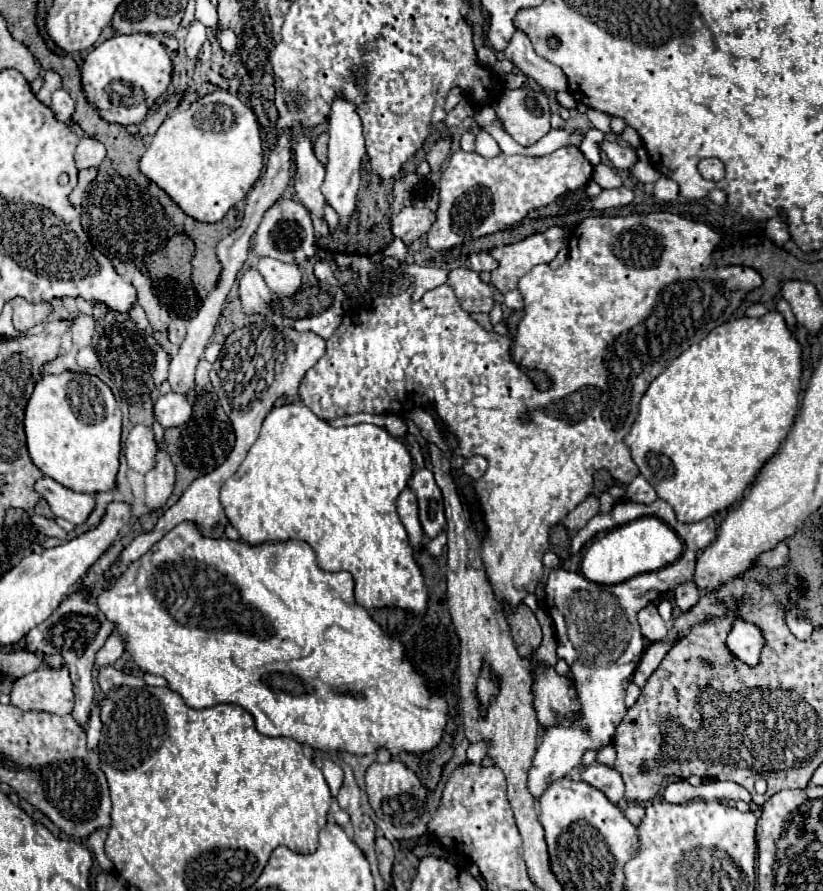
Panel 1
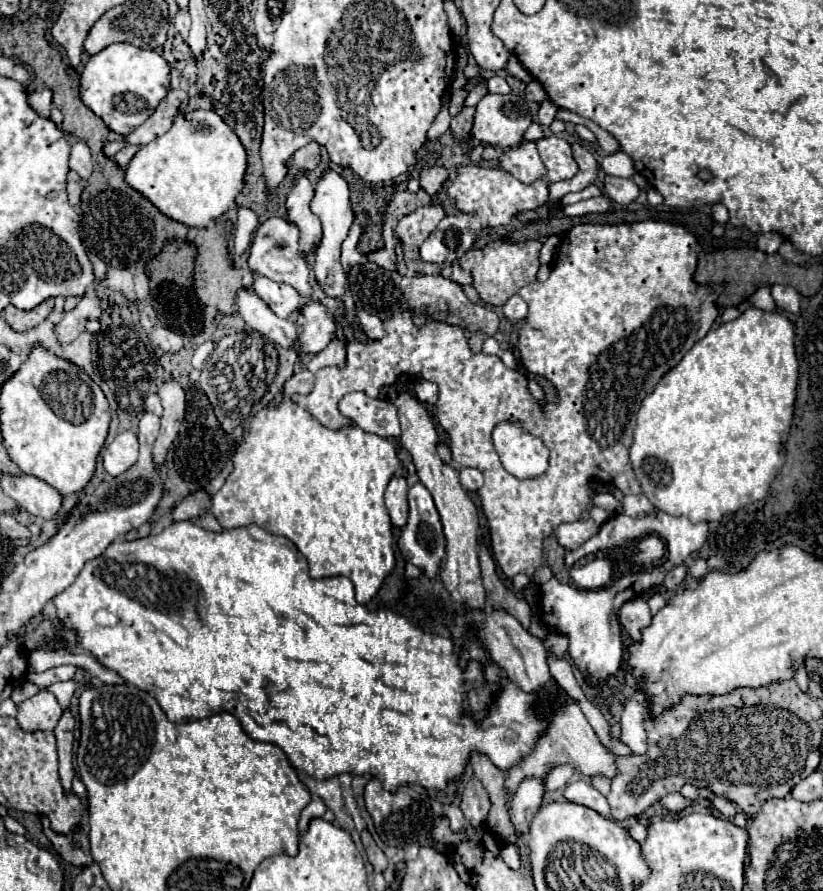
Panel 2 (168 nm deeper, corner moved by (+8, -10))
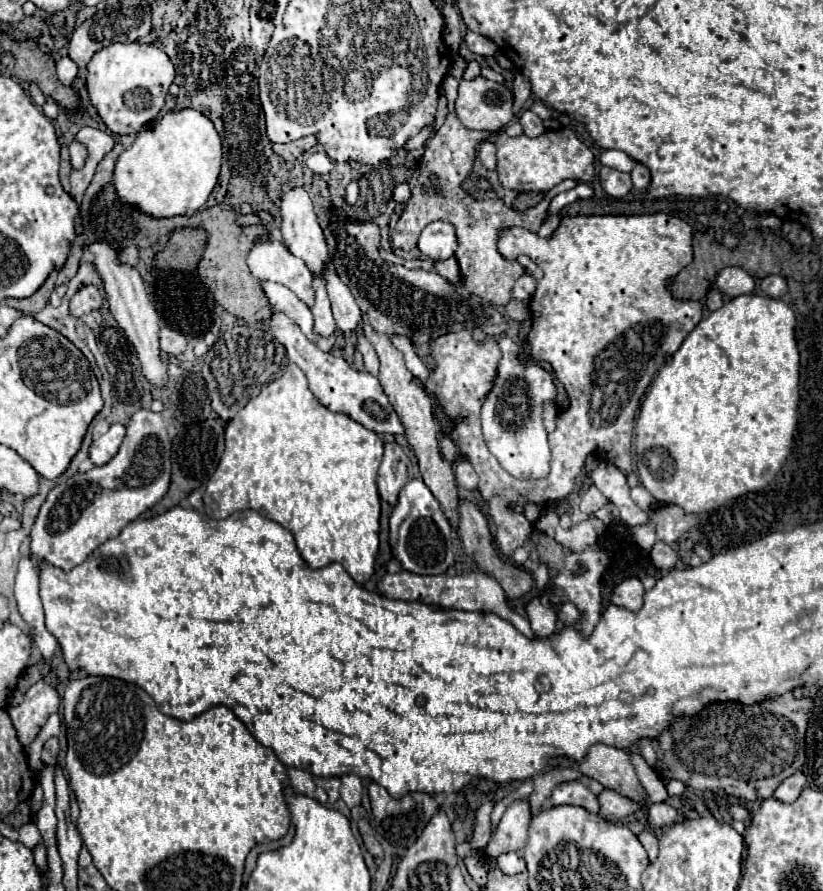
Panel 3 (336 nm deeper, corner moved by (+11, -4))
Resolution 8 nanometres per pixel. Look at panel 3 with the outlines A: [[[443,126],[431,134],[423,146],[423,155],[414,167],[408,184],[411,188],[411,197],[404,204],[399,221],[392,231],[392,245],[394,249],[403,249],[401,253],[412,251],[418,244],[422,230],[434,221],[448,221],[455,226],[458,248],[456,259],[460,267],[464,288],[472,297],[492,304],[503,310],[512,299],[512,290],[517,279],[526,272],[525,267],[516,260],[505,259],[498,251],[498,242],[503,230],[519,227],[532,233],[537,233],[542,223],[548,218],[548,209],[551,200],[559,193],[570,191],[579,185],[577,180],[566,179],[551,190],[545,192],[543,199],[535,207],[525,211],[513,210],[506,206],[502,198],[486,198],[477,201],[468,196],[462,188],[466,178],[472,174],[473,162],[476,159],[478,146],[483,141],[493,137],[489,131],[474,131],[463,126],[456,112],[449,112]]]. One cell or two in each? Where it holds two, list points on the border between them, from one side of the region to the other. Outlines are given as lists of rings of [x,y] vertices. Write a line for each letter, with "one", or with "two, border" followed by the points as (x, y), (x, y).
A: one

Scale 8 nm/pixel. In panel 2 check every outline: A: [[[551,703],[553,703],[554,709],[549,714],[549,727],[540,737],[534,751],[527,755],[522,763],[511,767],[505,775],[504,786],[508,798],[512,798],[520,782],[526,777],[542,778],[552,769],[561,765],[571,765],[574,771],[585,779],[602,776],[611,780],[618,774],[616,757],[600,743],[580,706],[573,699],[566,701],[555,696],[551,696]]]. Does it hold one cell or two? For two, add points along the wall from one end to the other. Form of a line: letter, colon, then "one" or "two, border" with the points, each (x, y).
A: one

